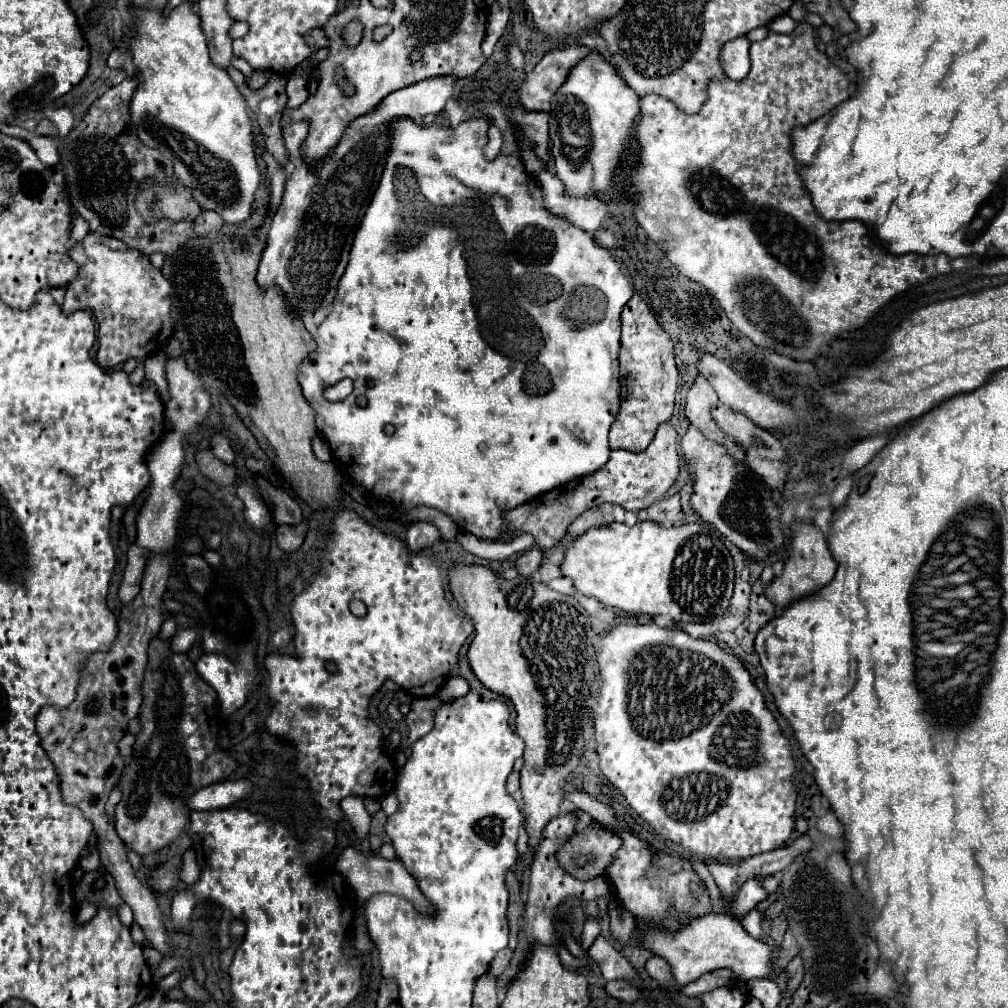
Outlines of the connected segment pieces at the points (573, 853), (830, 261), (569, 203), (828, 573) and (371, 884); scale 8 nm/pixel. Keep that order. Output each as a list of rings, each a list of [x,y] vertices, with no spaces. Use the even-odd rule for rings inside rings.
[[[592,823],[584,835],[572,835],[572,839],[558,851],[560,865],[568,871],[568,865],[576,867],[576,879],[592,879],[596,875],[604,875],[606,865],[612,861],[616,849],[620,847],[620,839],[610,831],[604,831],[598,823]],[[578,855],[594,855],[592,863],[578,865],[574,859]]]
[[[800,23],[794,29],[794,33],[790,33],[790,35],[780,35],[780,33],[770,31],[770,35],[764,41],[758,41],[758,43],[750,45],[750,61],[752,61],[750,73],[742,81],[734,81],[734,79],[728,79],[728,77],[714,79],[708,85],[706,103],[694,115],[688,115],[688,113],[680,111],[670,99],[664,99],[660,95],[646,95],[646,97],[640,99],[642,117],[640,117],[638,127],[636,127],[636,139],[640,143],[640,161],[638,161],[638,167],[634,169],[632,187],[628,187],[628,193],[638,195],[638,203],[636,203],[638,225],[648,233],[648,237],[652,241],[660,241],[660,243],[666,245],[666,255],[678,267],[678,271],[682,275],[686,275],[688,279],[704,285],[720,301],[722,309],[726,311],[726,317],[734,323],[734,327],[738,331],[742,331],[746,337],[750,337],[754,341],[754,345],[758,345],[762,349],[770,349],[770,351],[780,353],[780,355],[786,355],[794,361],[814,363],[818,357],[822,357],[822,345],[830,345],[832,341],[840,339],[842,333],[864,327],[898,293],[904,293],[910,287],[922,285],[932,277],[946,275],[946,273],[952,273],[952,271],[980,267],[984,263],[994,261],[992,257],[958,257],[958,259],[952,259],[952,257],[946,257],[946,255],[920,255],[920,253],[892,255],[872,239],[872,235],[870,235],[870,231],[864,223],[822,219],[816,213],[816,209],[812,205],[812,199],[810,199],[810,193],[804,185],[804,179],[798,173],[798,161],[792,155],[792,131],[796,127],[806,127],[806,125],[814,123],[816,119],[820,119],[822,115],[832,111],[836,105],[850,99],[852,93],[854,93],[852,81],[848,79],[848,75],[840,67],[832,65],[830,59],[818,49],[816,29],[808,23]]]
[[[547,170],[538,175],[538,183],[542,187],[543,205],[548,211],[588,233],[594,233],[600,227],[600,219],[606,215],[606,205],[602,201],[566,195],[562,182]]]
[[[796,523],[794,525],[794,539],[792,539],[792,551],[790,551],[790,559],[784,565],[784,571],[780,577],[776,577],[768,587],[766,587],[766,597],[778,605],[778,607],[788,607],[790,603],[804,599],[816,591],[820,591],[822,587],[826,587],[832,579],[834,573],[838,569],[838,563],[834,561],[828,543],[824,539],[824,535],[820,533],[820,529],[816,525],[810,523]]]
[[[344,847],[344,849],[340,851],[340,857],[336,859],[336,871],[338,871],[342,877],[348,879],[348,883],[352,885],[352,889],[354,889],[354,893],[356,893],[356,897],[358,897],[360,901],[368,899],[368,897],[374,895],[374,893],[394,893],[394,895],[400,895],[400,897],[412,901],[418,911],[424,911],[424,913],[432,911],[430,905],[426,903],[426,899],[422,897],[422,893],[420,893],[416,881],[414,881],[412,875],[402,867],[402,863],[400,863],[398,859],[392,859],[392,861],[390,861],[390,859],[384,859],[384,857],[378,857],[378,855],[364,855],[362,851],[358,851],[358,849],[354,849],[354,847]]]

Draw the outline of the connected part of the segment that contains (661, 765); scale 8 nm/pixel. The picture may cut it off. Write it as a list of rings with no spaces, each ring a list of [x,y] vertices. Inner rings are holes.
[[[656,623],[648,625],[616,625],[606,637],[600,641],[598,651],[598,667],[602,675],[602,689],[598,695],[594,709],[594,729],[596,729],[596,751],[600,757],[600,769],[604,777],[616,785],[626,803],[650,823],[650,827],[662,837],[686,847],[690,853],[702,859],[724,859],[724,861],[744,861],[760,853],[780,849],[794,831],[796,821],[796,789],[792,783],[792,775],[796,771],[796,763],[790,751],[788,739],[782,735],[776,719],[764,705],[764,697],[754,685],[748,669],[742,661],[706,639],[694,639],[682,629],[664,629]],[[690,775],[710,775],[702,779],[686,779]]]

